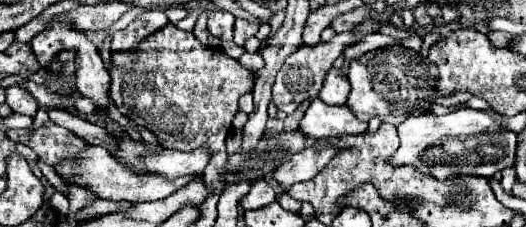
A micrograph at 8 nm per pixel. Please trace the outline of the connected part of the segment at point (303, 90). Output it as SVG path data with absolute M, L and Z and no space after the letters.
M363 24L359 32L349 32L349 34L337 34L331 42L321 42L315 46L301 46L297 52L287 56L283 68L277 72L277 80L273 84L273 94L275 94L275 106L281 106L285 114L291 114L303 100L313 100L319 96L319 90L323 86L323 78L327 72L333 68L333 62L339 58L339 54L349 46L365 36L375 32L375 24Z

